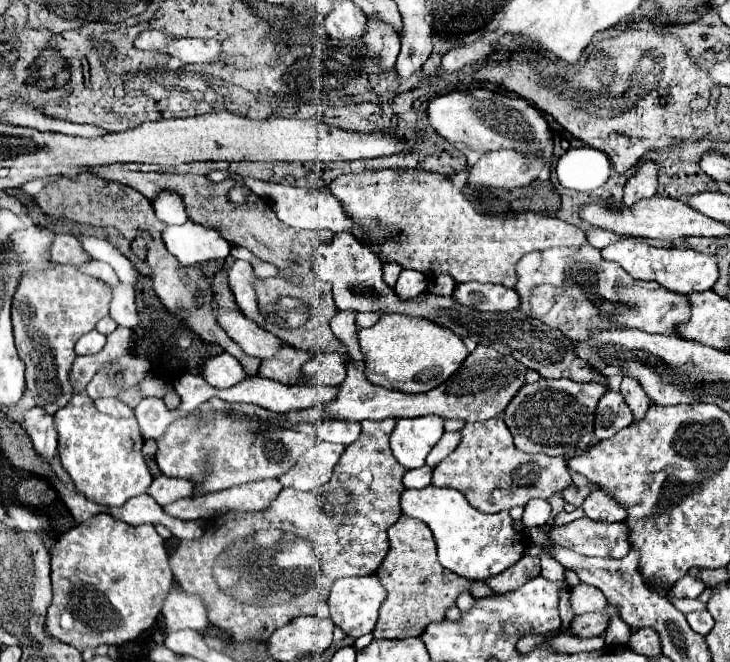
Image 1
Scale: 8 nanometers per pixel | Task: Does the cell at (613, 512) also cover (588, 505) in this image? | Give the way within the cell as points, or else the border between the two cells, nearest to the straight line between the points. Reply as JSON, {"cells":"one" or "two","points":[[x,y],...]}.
{"cells":"one","points":[[600,507]]}

